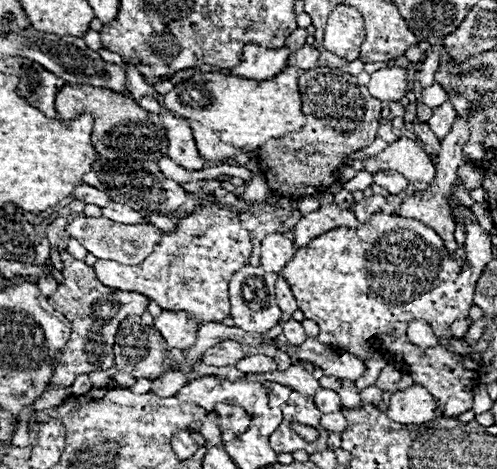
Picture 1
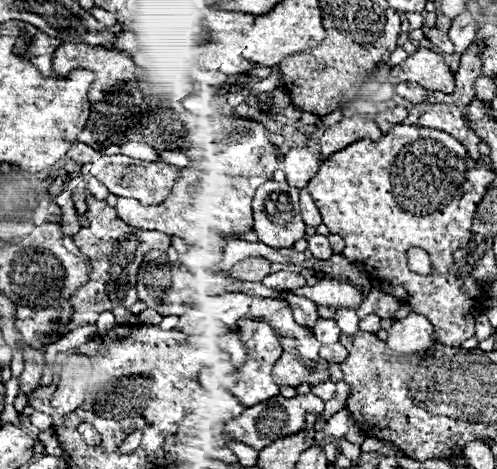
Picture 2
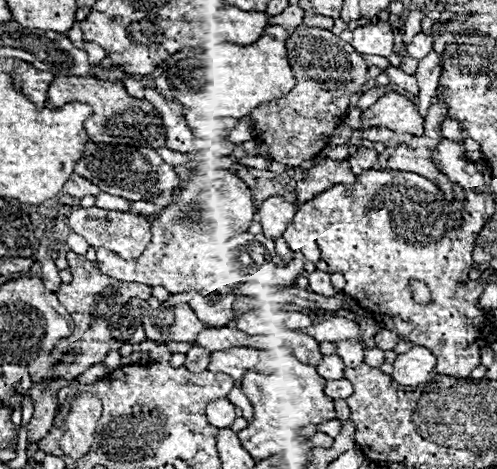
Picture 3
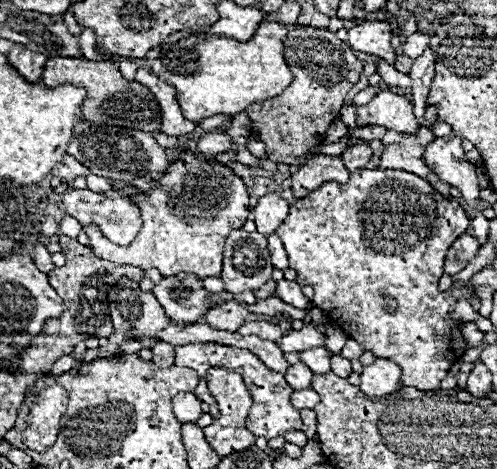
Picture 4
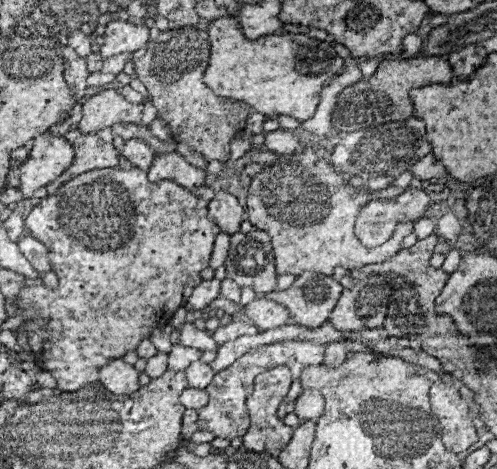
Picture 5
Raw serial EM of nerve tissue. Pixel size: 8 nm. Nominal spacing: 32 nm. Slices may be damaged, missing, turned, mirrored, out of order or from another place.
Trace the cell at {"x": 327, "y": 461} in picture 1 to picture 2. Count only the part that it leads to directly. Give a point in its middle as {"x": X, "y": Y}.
{"x": 326, "y": 392}

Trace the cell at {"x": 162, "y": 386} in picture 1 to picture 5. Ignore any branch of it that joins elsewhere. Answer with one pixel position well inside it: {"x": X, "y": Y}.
{"x": 335, "y": 354}

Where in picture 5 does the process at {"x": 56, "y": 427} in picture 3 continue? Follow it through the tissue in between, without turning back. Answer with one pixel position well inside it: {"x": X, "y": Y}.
{"x": 377, "y": 424}

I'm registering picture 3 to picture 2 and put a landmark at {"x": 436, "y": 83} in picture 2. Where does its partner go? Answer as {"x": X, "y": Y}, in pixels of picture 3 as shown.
{"x": 406, "y": 127}

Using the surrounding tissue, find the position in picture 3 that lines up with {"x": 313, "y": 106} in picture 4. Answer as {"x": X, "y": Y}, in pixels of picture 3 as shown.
{"x": 318, "y": 107}

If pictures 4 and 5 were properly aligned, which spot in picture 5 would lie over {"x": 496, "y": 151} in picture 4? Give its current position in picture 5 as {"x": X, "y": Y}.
{"x": 0, "y": 151}

